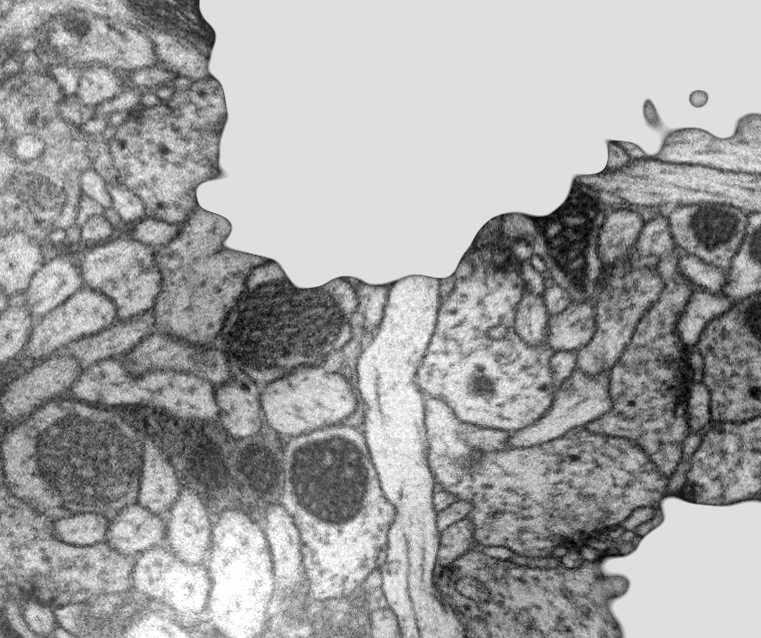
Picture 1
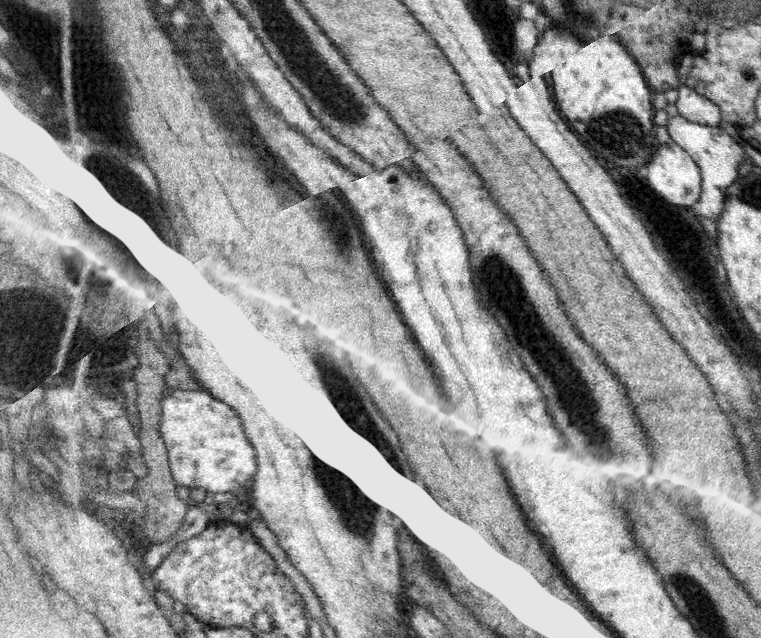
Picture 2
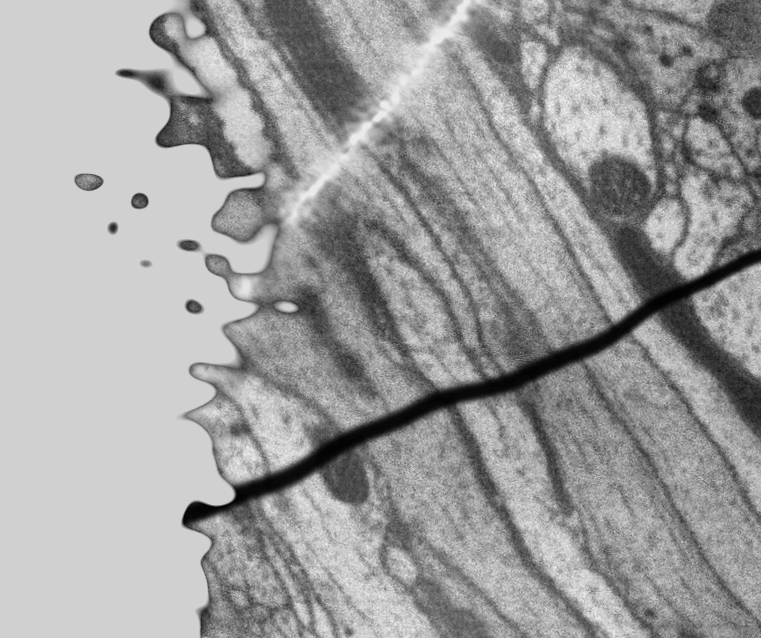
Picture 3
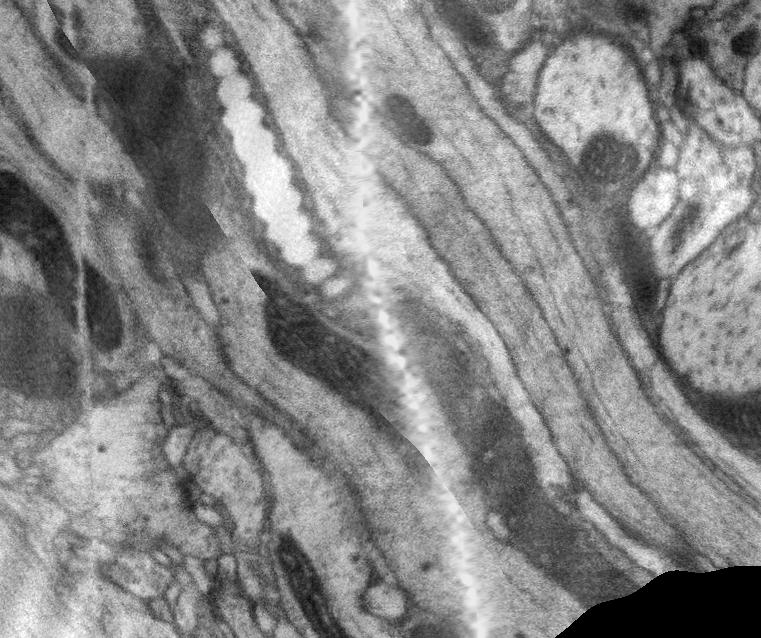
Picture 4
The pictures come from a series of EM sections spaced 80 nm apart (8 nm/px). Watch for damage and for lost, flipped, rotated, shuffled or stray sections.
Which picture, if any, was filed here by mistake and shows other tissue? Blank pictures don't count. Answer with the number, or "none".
1

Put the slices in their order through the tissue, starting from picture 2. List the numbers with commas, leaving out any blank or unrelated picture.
2, 3, 4

